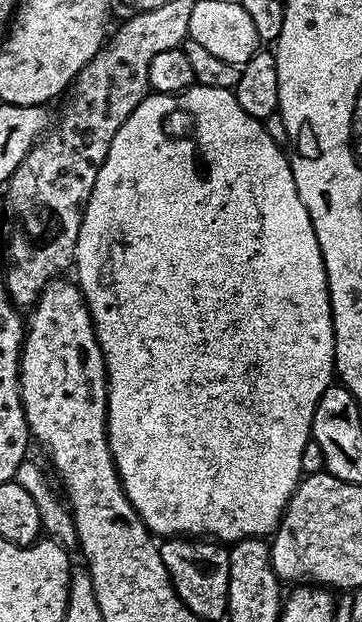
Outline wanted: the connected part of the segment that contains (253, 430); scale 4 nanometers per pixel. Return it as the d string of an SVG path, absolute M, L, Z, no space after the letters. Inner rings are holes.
M194 83L181 92L150 92L149 96L143 99L143 103L139 103L139 107L135 107L135 111L131 111L131 115L127 115L127 123L123 123L123 127L119 127L119 131L115 131L115 139L111 139L111 147L107 151L107 159L103 159L103 163L99 167L99 175L95 179L95 187L91 191L91 199L85 208L83 223L79 231L75 254L76 269L78 277L76 280L79 282L79 288L84 293L85 301L89 305L89 313L93 317L93 330L97 333L97 341L101 345L101 354L105 360L109 451L113 455L113 464L117 466L117 475L121 478L121 488L124 489L130 505L141 516L141 521L149 529L150 534L162 533L160 535L162 538L173 539L178 535L206 533L209 536L206 538L216 539L221 543L236 543L244 541L246 537L261 539L272 534L281 524L281 518L285 516L285 508L288 507L294 491L302 480L301 460L304 448L307 447L307 443L311 439L315 407L319 403L323 391L327 391L335 381L333 309L329 306L329 280L325 274L325 260L321 254L319 239L315 235L315 227L307 215L307 207L303 207L303 199L299 199L293 168L289 165L289 158L283 152L282 146L277 145L271 136L267 135L262 122L247 115L247 111L243 111L243 107L239 107L239 99L232 89L203 87Z

